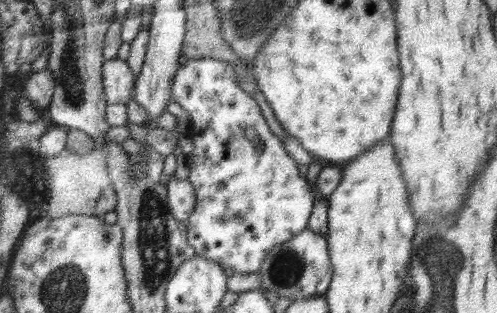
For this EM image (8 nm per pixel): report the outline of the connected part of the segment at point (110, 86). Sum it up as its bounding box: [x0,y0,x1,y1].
[102,57,134,105]

